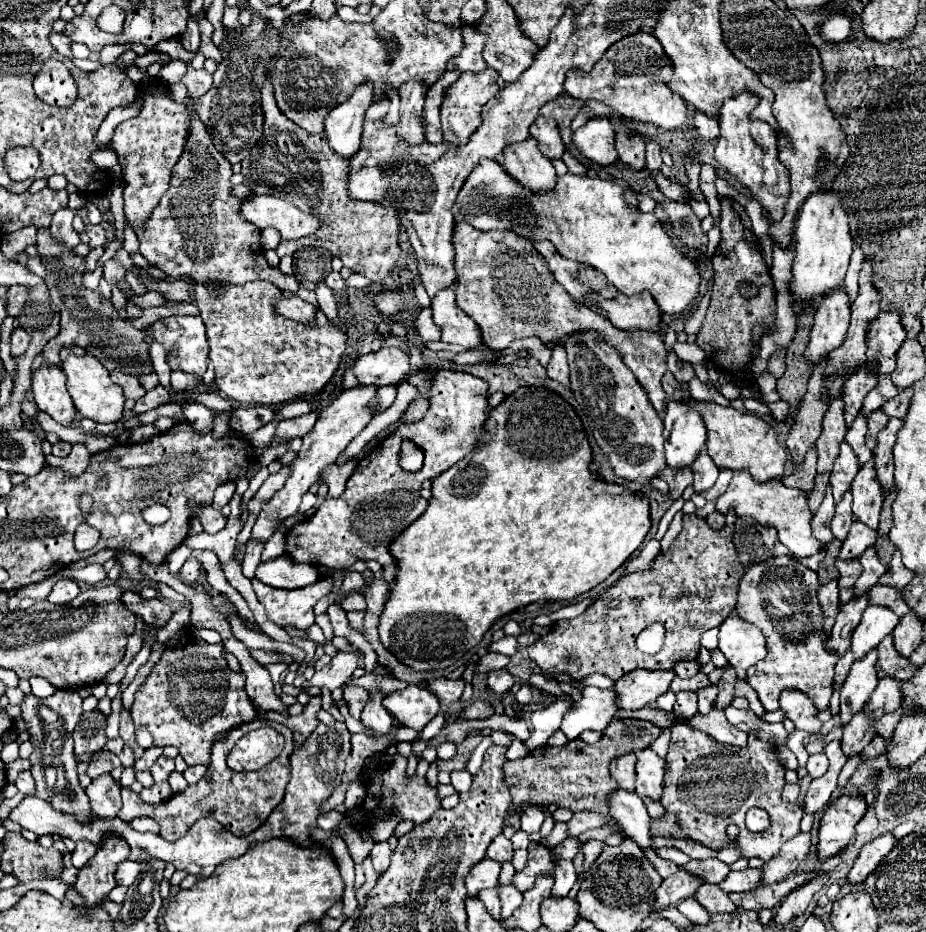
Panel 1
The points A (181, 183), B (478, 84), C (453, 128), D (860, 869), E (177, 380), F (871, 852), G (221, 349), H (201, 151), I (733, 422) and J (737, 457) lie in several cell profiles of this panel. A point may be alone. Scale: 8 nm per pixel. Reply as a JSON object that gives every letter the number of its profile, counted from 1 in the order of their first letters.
{"A":1,"B":2,"C":2,"D":3,"E":4,"F":3,"G":5,"H":1,"I":6,"J":6}

